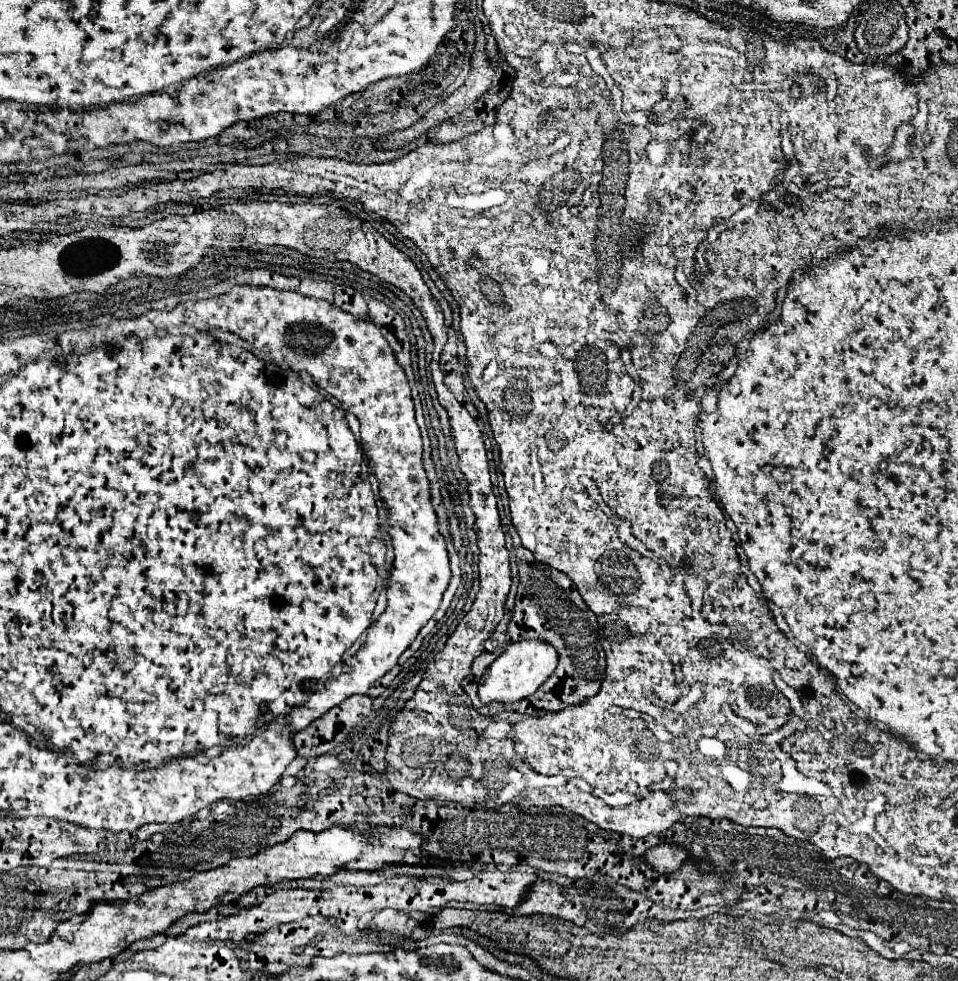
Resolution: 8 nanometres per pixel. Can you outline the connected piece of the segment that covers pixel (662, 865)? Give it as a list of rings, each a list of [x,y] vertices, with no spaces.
[[[658,845],[646,853],[646,861],[658,871],[658,873],[670,873],[676,871],[678,865],[686,859],[686,853],[674,845]]]

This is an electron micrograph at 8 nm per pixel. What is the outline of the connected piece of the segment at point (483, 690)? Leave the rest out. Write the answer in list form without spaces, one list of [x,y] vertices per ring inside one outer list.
[[[524,639],[518,643],[508,643],[506,651],[482,675],[478,685],[478,695],[484,705],[494,701],[502,703],[518,701],[522,697],[532,695],[554,673],[556,665],[558,665],[558,651],[548,641]]]

